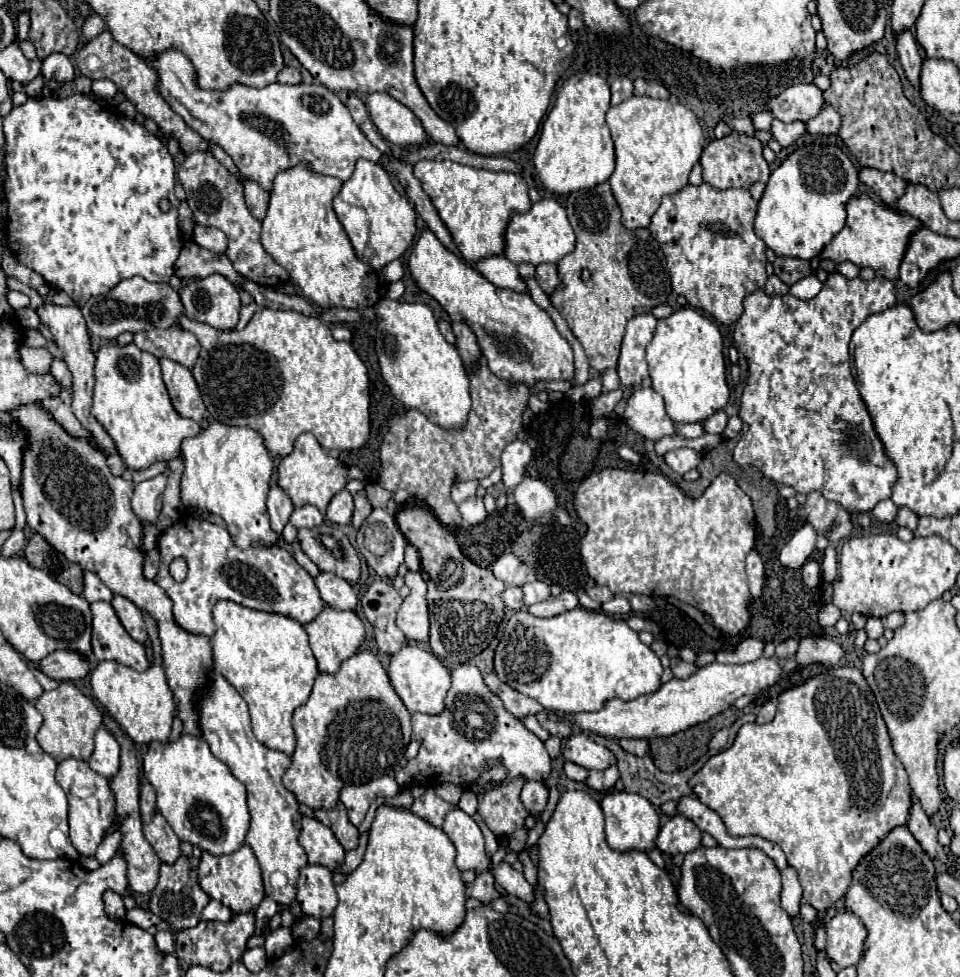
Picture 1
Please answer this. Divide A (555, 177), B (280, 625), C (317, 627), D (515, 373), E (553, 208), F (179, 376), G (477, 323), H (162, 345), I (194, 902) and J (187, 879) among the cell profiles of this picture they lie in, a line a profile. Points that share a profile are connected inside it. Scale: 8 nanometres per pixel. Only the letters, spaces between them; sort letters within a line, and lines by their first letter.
A
B
C
D G
E
F
H
I J

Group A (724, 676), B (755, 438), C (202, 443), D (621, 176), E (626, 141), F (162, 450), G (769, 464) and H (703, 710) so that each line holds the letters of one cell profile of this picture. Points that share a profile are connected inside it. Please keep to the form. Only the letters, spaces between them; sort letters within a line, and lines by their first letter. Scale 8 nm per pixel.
A H
B G
C
D E
F

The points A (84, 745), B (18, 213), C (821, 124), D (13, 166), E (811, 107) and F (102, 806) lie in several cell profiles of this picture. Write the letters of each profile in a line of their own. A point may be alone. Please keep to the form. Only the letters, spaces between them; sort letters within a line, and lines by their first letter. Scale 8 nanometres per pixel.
A
B D
C
E
F

